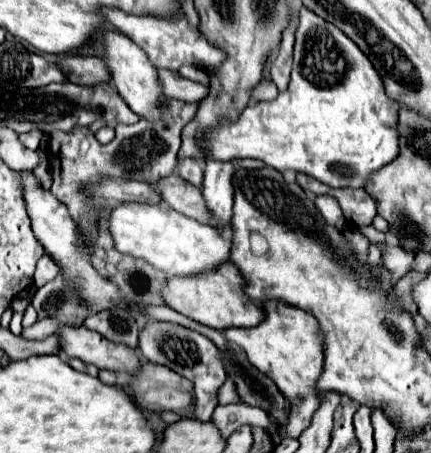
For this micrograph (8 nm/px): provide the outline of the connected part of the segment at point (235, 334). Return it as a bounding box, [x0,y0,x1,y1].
[223,301,323,437]

